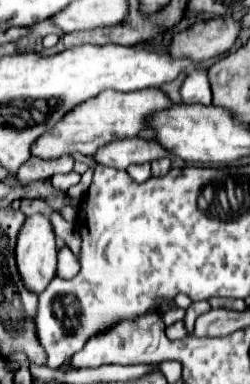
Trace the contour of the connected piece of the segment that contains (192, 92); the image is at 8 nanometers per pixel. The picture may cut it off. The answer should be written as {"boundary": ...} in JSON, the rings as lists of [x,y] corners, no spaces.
{"boundary":[[[191,69],[181,87],[183,103],[201,103],[211,105],[211,87],[205,69]]]}

